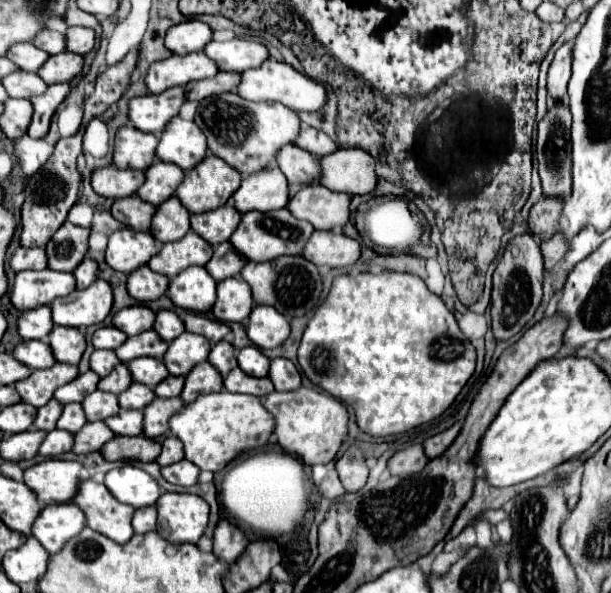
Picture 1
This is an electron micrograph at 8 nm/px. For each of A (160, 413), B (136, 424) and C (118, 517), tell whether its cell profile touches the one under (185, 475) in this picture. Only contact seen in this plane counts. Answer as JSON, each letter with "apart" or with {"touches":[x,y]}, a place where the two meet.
{"A":"apart","B":"apart","C":"apart"}

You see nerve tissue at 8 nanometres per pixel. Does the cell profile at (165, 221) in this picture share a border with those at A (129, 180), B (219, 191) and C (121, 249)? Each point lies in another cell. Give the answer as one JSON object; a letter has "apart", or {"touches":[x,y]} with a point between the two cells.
{"A":"apart","B":{"touches":[182,203]},"C":{"touches":[154,237]}}

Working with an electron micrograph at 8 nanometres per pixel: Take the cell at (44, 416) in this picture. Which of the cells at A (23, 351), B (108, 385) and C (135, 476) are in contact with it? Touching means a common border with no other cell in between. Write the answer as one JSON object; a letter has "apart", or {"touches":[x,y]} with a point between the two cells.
{"A":"apart","B":"apart","C":"apart"}

